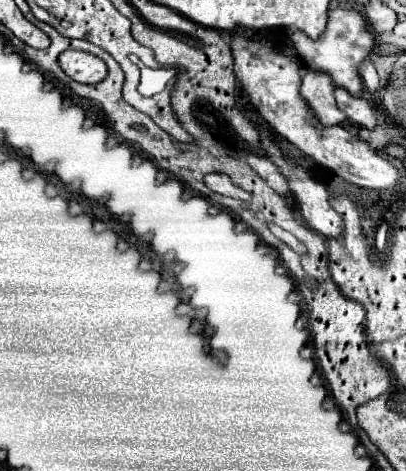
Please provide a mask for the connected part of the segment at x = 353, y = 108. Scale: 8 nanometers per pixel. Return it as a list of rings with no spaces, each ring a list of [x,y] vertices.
[[[337,87],[335,89],[335,99],[337,99],[337,105],[341,111],[347,113],[349,121],[357,123],[357,125],[363,125],[367,129],[375,129],[377,125],[377,119],[373,115],[373,109],[369,105],[367,99],[363,97],[353,97],[349,95],[343,87]]]

